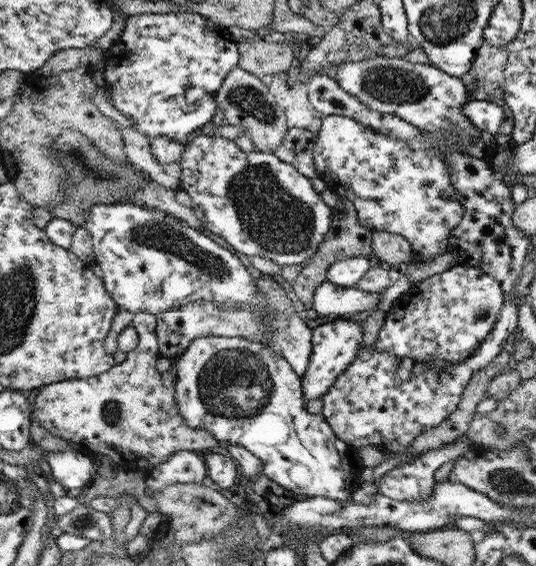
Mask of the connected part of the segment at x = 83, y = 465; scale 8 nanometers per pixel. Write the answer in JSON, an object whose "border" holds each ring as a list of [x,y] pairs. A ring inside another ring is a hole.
{"border":[[[70,445],[67,451],[49,452],[47,460],[52,467],[52,476],[68,489],[85,490],[99,477],[94,461],[79,453],[77,445]]]}

